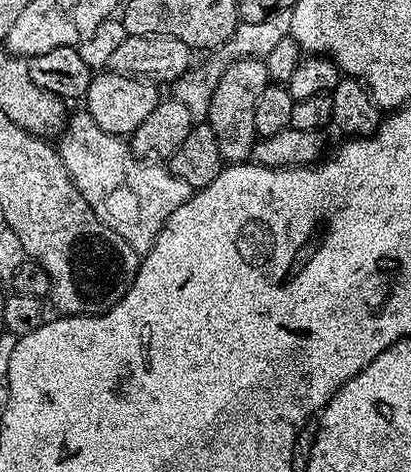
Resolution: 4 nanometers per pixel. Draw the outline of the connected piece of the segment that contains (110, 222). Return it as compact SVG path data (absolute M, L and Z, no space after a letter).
M84 109L79 110L79 115L71 114L67 118L57 136L56 150L68 177L76 185L80 197L88 201L92 213L96 213L108 229L120 233L120 237L139 253L152 249L168 217L172 217L192 194L188 181L180 181L169 166L158 161L135 159L123 136L104 133Z

